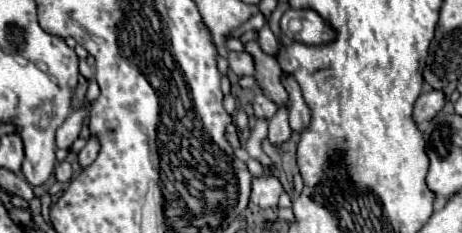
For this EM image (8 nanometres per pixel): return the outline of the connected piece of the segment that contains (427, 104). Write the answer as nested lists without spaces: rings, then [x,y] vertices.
[[[430,89],[430,91],[422,93],[422,95],[416,99],[412,117],[414,117],[414,121],[420,125],[420,123],[424,123],[424,121],[430,121],[442,107],[444,107],[444,93]]]

